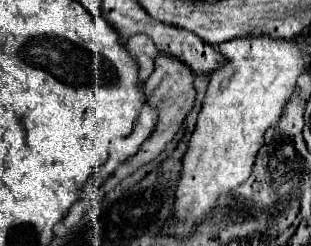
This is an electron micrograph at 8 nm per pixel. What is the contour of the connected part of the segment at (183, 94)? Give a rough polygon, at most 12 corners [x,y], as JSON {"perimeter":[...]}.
{"perimeter":[[160,53],[146,79],[160,123],[128,161],[142,167],[164,151],[194,109],[186,63]]}

